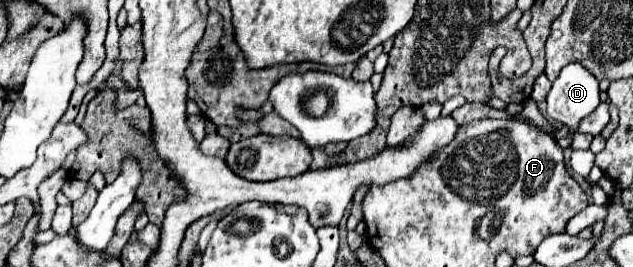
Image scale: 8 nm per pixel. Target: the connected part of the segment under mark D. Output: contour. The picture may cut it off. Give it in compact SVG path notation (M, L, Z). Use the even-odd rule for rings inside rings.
M581 63L563 67L547 95L547 115L569 127L569 138L559 141L560 147L568 147L564 143L569 145L581 117L587 117L597 105L599 81Z

